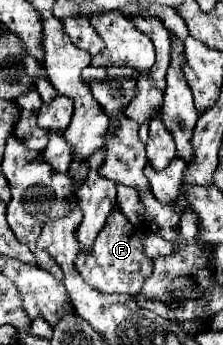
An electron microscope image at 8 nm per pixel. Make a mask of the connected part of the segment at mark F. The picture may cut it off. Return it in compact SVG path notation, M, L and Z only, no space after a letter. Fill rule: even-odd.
M112 208L106 226L94 240L90 252L80 252L76 258L76 268L82 274L82 278L98 288L100 292L118 292L118 294L138 294L142 290L142 284L150 278L154 260L146 256L144 244L142 244L142 232L128 222L128 218L122 214L122 210Z

